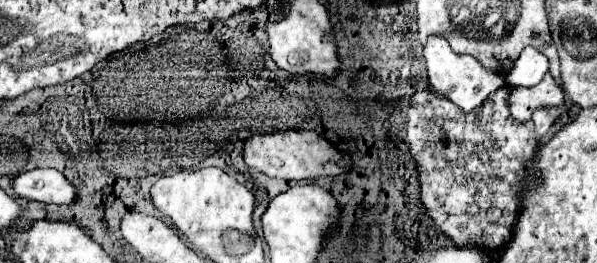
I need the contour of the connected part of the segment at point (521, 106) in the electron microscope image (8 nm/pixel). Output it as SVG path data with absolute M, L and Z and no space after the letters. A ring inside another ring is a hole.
M547 73L541 83L533 87L509 87L509 111L517 121L529 121L537 107L553 107L563 103L563 89Z

